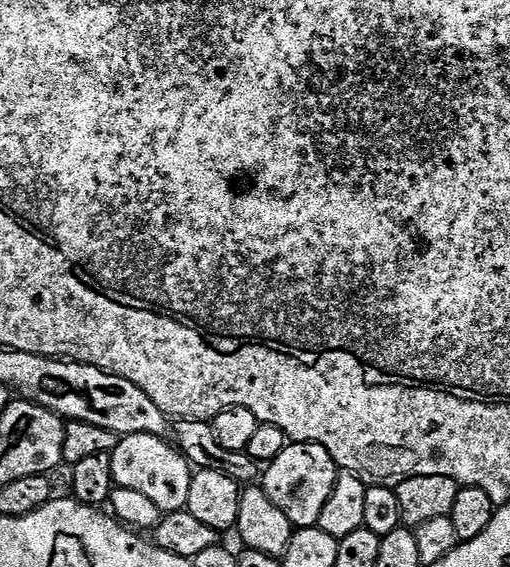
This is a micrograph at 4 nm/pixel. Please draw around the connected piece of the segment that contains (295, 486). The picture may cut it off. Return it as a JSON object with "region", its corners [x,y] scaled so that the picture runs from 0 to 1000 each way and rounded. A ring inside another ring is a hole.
{"region":[[[561,781],[537,811],[525,813],[516,832],[516,859],[524,878],[563,907],[576,933],[612,931],[625,921],[625,907],[633,907],[633,892],[641,892],[641,878],[649,878],[649,864],[661,848],[665,831],[661,817],[624,783]]]}

